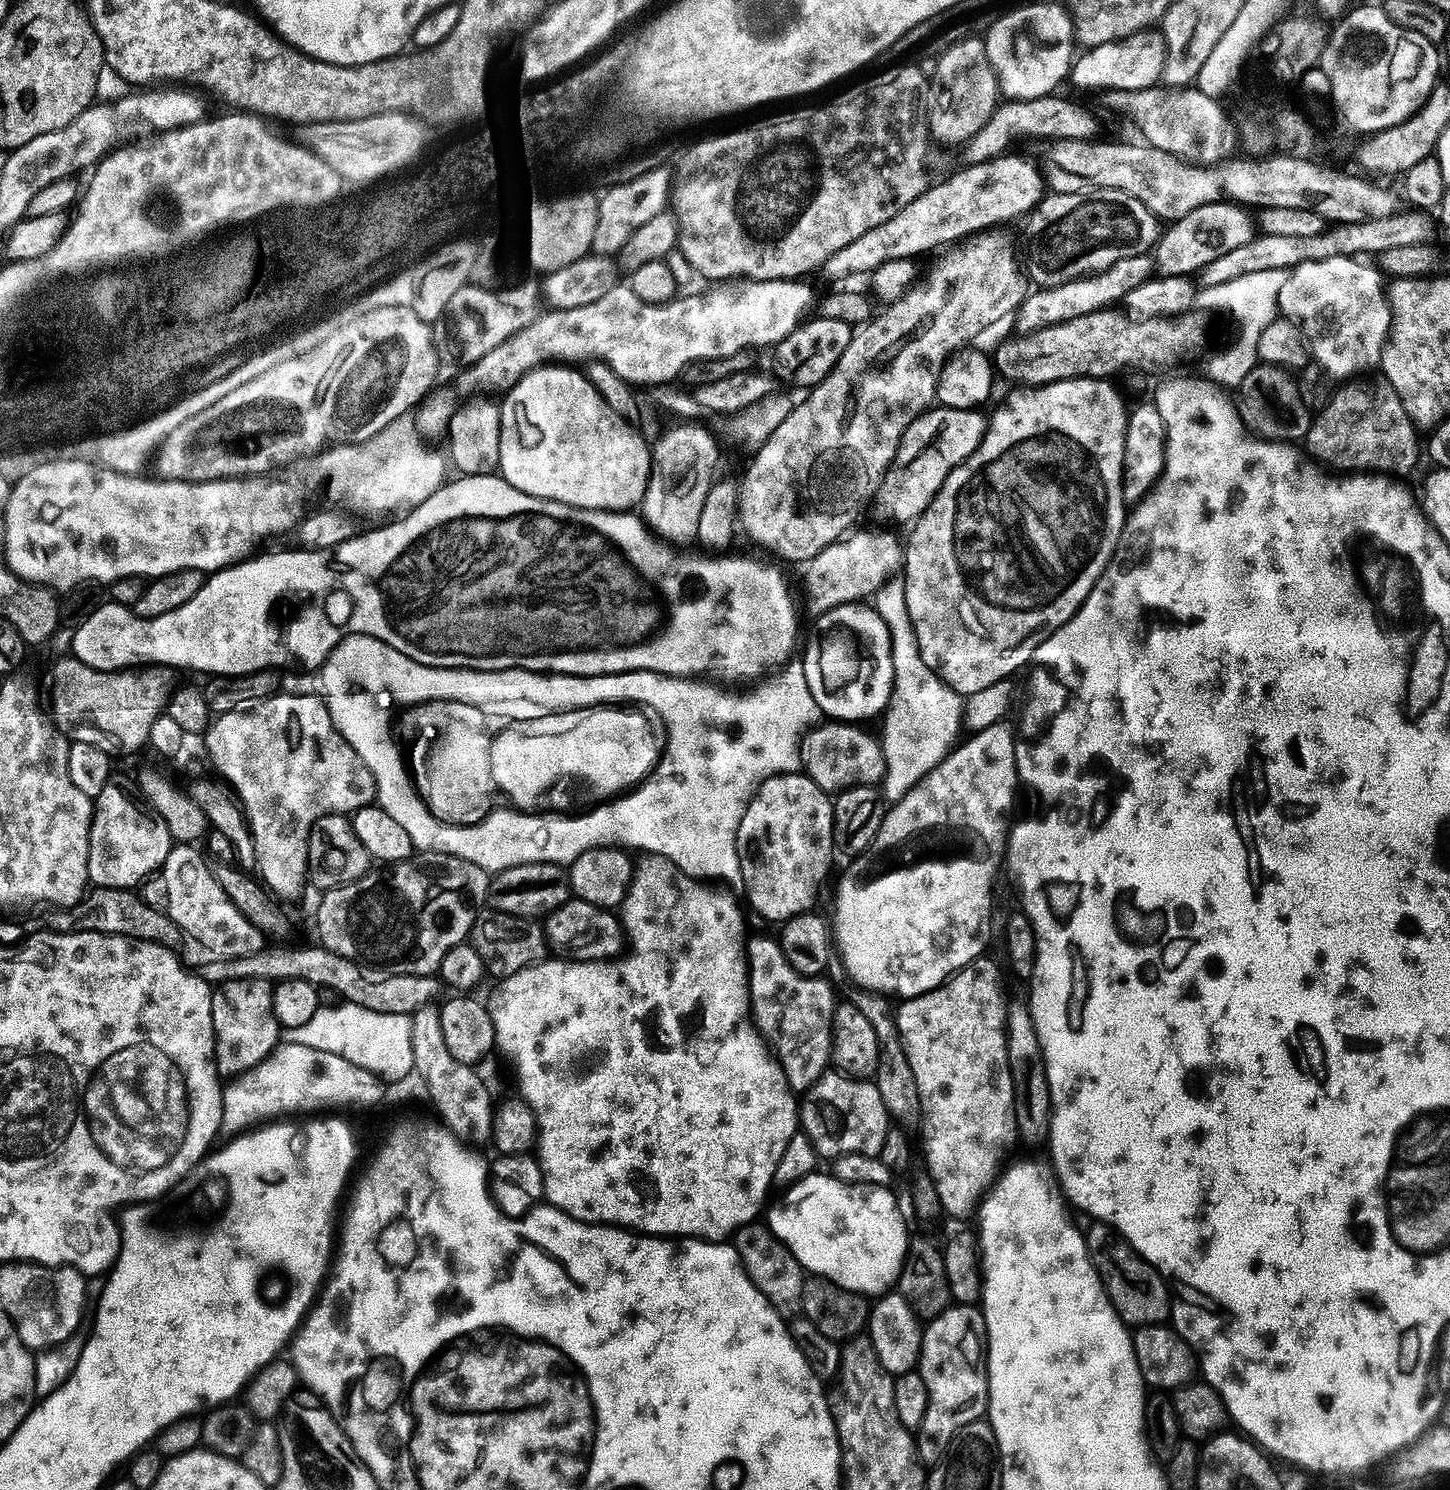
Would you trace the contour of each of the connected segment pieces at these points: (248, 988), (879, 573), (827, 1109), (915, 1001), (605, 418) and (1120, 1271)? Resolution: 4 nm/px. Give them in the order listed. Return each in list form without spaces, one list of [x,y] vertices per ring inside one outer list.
[[[248,979],[226,981],[219,990],[212,993],[212,1021],[216,1039],[216,1070],[221,1077],[239,1078],[256,1068],[275,1051],[280,1041],[281,1026],[272,1005],[273,985],[266,980]]]
[[[855,532],[835,540],[826,546],[826,550],[807,561],[808,602],[813,613],[829,612],[839,604],[851,604],[875,597],[876,592],[901,571],[906,548],[894,533]]]
[[[829,1070],[803,1093],[798,1104],[798,1124],[816,1147],[817,1157],[839,1158],[857,1152],[879,1157],[882,1142],[890,1127],[890,1117],[871,1079],[858,1080]]]
[[[989,958],[972,960],[964,968],[953,972],[943,984],[934,990],[930,990],[921,996],[910,996],[903,1001],[904,1004],[895,1009],[896,1025],[900,1031],[900,1040],[906,1050],[906,1058],[910,1058],[910,1070],[914,1070],[914,1082],[918,1082],[918,1098],[920,1099],[920,1123],[918,1131],[924,1139],[924,1160],[928,1163],[926,1174],[932,1180],[934,1190],[940,1199],[941,1209],[952,1216],[968,1216],[977,1211],[982,1197],[988,1189],[996,1182],[998,1173],[1005,1163],[1004,1151],[1017,1138],[1016,1130],[1016,1103],[1014,1102],[1014,1082],[1010,1074],[1010,1066],[1006,1058],[1006,1034],[1004,1033],[1004,1023],[1006,1022],[1006,1010],[1008,1000],[1004,992],[1000,989],[1000,968]]]
[[[549,362],[539,368],[532,368],[521,378],[513,388],[503,393],[504,401],[499,401],[500,409],[500,466],[499,475],[503,476],[510,486],[522,490],[531,496],[557,500],[570,506],[579,508],[605,508],[607,512],[619,512],[621,510],[632,510],[644,499],[644,491],[648,485],[648,479],[652,473],[652,450],[650,444],[640,436],[639,427],[635,423],[627,424],[625,417],[619,416],[604,401],[602,394],[587,378],[583,371],[575,372],[575,367],[565,366],[560,362]]]
[[[1096,1222],[1090,1226],[1084,1241],[1088,1247],[1090,1262],[1104,1281],[1104,1290],[1125,1324],[1164,1324],[1171,1317],[1173,1297],[1170,1295],[1169,1281],[1160,1275],[1153,1264],[1146,1263],[1116,1229]]]

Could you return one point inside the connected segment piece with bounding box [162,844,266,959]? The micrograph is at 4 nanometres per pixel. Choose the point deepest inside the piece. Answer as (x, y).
(196, 903)

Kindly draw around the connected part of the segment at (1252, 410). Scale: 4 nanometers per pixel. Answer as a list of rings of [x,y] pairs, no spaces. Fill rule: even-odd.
[[[1258,363],[1238,387],[1240,421],[1251,435],[1265,441],[1300,442],[1312,425],[1313,413],[1302,402],[1297,377],[1291,371]]]

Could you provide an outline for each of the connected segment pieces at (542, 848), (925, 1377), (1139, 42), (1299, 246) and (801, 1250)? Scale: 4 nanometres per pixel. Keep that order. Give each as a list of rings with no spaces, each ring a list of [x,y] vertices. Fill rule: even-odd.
[[[357,634],[344,637],[338,647],[324,659],[324,665],[318,669],[318,676],[320,676],[321,688],[319,691],[322,693],[324,705],[328,708],[332,724],[342,734],[342,738],[346,738],[346,742],[350,742],[350,746],[358,754],[358,758],[362,758],[362,762],[368,767],[374,778],[376,783],[375,803],[382,810],[386,810],[386,814],[390,814],[390,818],[395,818],[402,825],[402,830],[406,830],[406,834],[410,834],[410,842],[417,853],[441,852],[451,856],[461,856],[466,862],[474,862],[474,866],[482,866],[482,870],[486,870],[489,874],[495,874],[523,864],[570,866],[579,856],[586,854],[586,850],[591,848],[623,846],[628,850],[641,848],[641,853],[663,856],[665,860],[671,862],[675,868],[683,870],[693,880],[701,882],[725,880],[726,883],[736,886],[740,884],[740,859],[736,849],[736,835],[738,834],[738,826],[742,822],[742,814],[746,814],[746,806],[749,800],[751,800],[752,795],[755,794],[763,780],[768,780],[771,776],[783,776],[786,772],[801,771],[800,741],[822,716],[819,706],[814,702],[814,694],[810,694],[810,686],[806,686],[806,674],[803,667],[791,668],[787,669],[789,672],[785,676],[764,685],[753,696],[744,696],[741,700],[735,700],[732,696],[723,696],[722,693],[715,692],[706,684],[700,684],[704,682],[693,682],[691,679],[676,676],[660,676],[657,672],[619,672],[610,676],[567,676],[561,672],[549,674],[547,672],[531,672],[521,668],[507,668],[497,672],[483,672],[472,668],[435,668],[434,666],[426,666],[422,662],[414,662],[414,658],[394,650],[394,646],[390,646],[378,638]],[[427,696],[458,698],[460,704],[432,704],[432,708],[420,708],[420,712],[416,712],[416,716],[412,716],[412,724],[420,724],[420,740],[416,740],[416,776],[432,776],[432,780],[420,780],[420,792],[424,792],[424,796],[428,796],[428,804],[432,804],[432,812],[436,812],[436,816],[444,816],[444,820],[472,820],[471,830],[457,832],[456,828],[446,828],[444,824],[436,824],[431,816],[426,815],[424,808],[420,807],[420,801],[416,800],[411,788],[408,788],[407,781],[404,781],[398,766],[393,762],[394,750],[388,744],[388,731],[386,730],[386,722],[393,719],[394,716],[392,700],[394,703],[400,704],[396,706],[409,706],[415,700]],[[503,697],[522,698],[522,702],[526,702],[526,698],[540,700],[540,702],[556,702],[556,706],[574,710],[574,722],[572,723],[572,736],[574,738],[570,740],[570,744],[572,744],[572,748],[580,748],[580,774],[582,774],[580,776],[580,804],[586,806],[586,808],[580,808],[580,816],[570,814],[570,816],[562,816],[560,820],[551,821],[544,814],[538,814],[538,816],[520,814],[518,810],[514,810],[514,806],[506,806],[494,815],[478,814],[476,809],[472,809],[472,788],[476,788],[477,805],[484,806],[488,801],[488,795],[484,789],[488,784],[488,753],[484,752],[484,748],[488,748],[488,736],[484,736],[483,723],[477,719],[480,717],[480,712],[490,714],[492,720],[496,716],[502,716],[502,708],[490,708],[490,706],[494,704],[494,700]],[[454,838],[460,844],[452,844]]]
[[[953,1303],[945,1312],[923,1325],[924,1337],[920,1347],[918,1371],[922,1382],[926,1382],[926,1418],[915,1437],[917,1453],[925,1465],[931,1466],[944,1455],[948,1443],[962,1426],[981,1419],[988,1411],[988,1365],[986,1363],[986,1337],[984,1314],[971,1304]]]
[[[1159,31],[1136,32],[1123,40],[1089,48],[1075,57],[1070,73],[1071,83],[1080,88],[1099,90],[1142,90],[1153,87],[1164,75],[1164,37]]]
[[[1407,209],[1397,212],[1390,218],[1376,218],[1370,219],[1362,223],[1348,223],[1337,225],[1334,231],[1325,231],[1322,235],[1314,235],[1309,238],[1297,238],[1293,235],[1283,237],[1282,235],[1266,235],[1262,234],[1256,236],[1250,243],[1244,244],[1231,252],[1227,252],[1220,258],[1212,260],[1210,264],[1206,264],[1197,273],[1196,278],[1200,280],[1200,286],[1203,289],[1208,287],[1216,287],[1230,282],[1234,278],[1244,276],[1244,274],[1252,274],[1252,272],[1262,272],[1262,270],[1280,269],[1287,271],[1289,268],[1296,267],[1304,260],[1325,260],[1328,257],[1336,256],[1363,256],[1362,254],[1368,253],[1369,256],[1375,256],[1384,250],[1390,248],[1398,248],[1398,246],[1418,245],[1422,242],[1420,236],[1420,216],[1422,216],[1419,209]]]
[[[834,1174],[820,1175],[807,1176],[791,1185],[784,1200],[767,1209],[768,1231],[794,1254],[805,1273],[869,1298],[887,1293],[900,1279],[910,1239],[893,1189],[848,1184]]]

